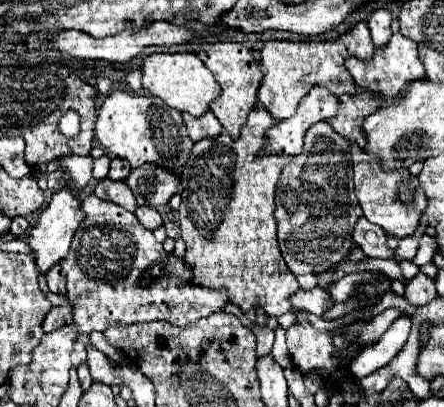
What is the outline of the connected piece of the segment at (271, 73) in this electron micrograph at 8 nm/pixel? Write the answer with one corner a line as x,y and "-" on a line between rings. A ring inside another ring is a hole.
357,21
349,31
329,41
267,41
261,49
261,63
265,75
257,93
257,101
273,117
287,119
293,115
299,101
309,93
313,85
323,85
335,95
353,95
357,93
357,85
345,69
345,57
355,55
361,59
369,59
373,51
375,45
371,41
367,21

